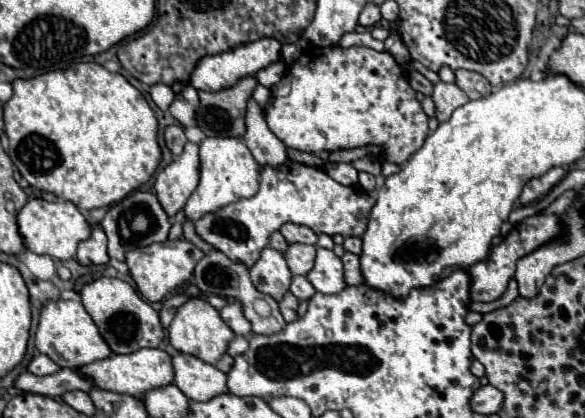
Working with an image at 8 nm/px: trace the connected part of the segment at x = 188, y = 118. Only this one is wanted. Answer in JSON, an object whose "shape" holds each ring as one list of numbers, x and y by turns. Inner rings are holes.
{"shape":[[186,85,174,99,174,103,170,105,170,113,176,121,180,121,180,125,188,127,188,125,196,125,194,121,194,111,198,107,198,91,192,85]]}

